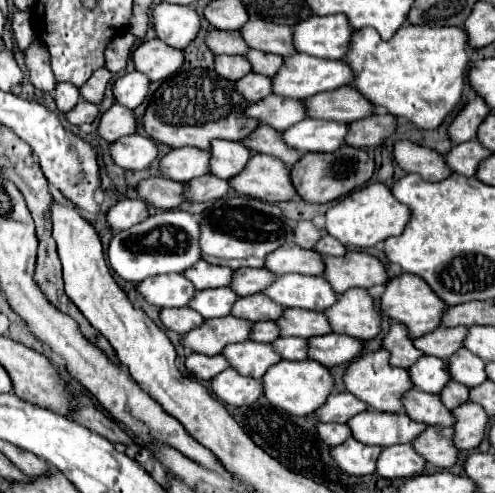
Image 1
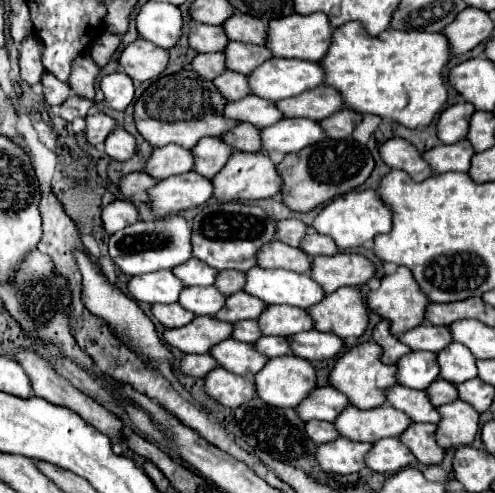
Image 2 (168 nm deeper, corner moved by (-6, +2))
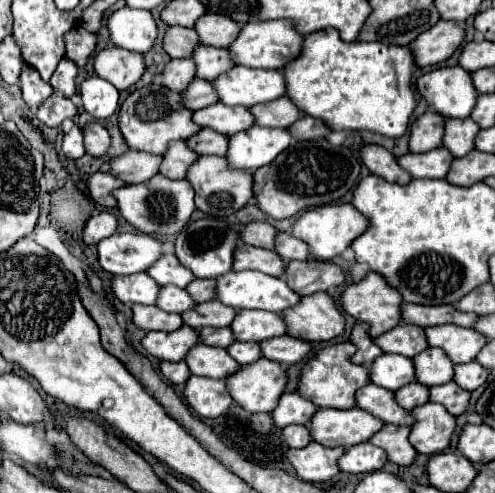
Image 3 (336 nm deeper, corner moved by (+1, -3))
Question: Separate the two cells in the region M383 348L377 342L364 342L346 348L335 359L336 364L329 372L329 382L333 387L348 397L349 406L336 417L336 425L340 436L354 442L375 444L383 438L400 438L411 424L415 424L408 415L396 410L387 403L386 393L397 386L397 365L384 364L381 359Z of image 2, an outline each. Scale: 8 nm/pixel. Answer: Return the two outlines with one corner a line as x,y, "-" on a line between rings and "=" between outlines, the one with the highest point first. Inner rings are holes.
370,341
346,348
335,359
336,364
329,372
329,382
348,397
349,405
361,408
361,410
371,410
387,403
387,391
399,383
397,365
384,364
381,359
382,353
383,348
377,342
=
389,403
371,410
349,405
333,423
340,436
372,445
383,438
400,438
411,424
415,424
408,415

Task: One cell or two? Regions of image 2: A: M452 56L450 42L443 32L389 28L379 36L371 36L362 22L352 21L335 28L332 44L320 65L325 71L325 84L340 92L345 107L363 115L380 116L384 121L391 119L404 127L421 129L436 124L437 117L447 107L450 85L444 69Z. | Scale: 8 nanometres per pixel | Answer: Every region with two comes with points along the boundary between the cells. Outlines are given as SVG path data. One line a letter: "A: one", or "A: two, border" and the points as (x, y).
A: one

